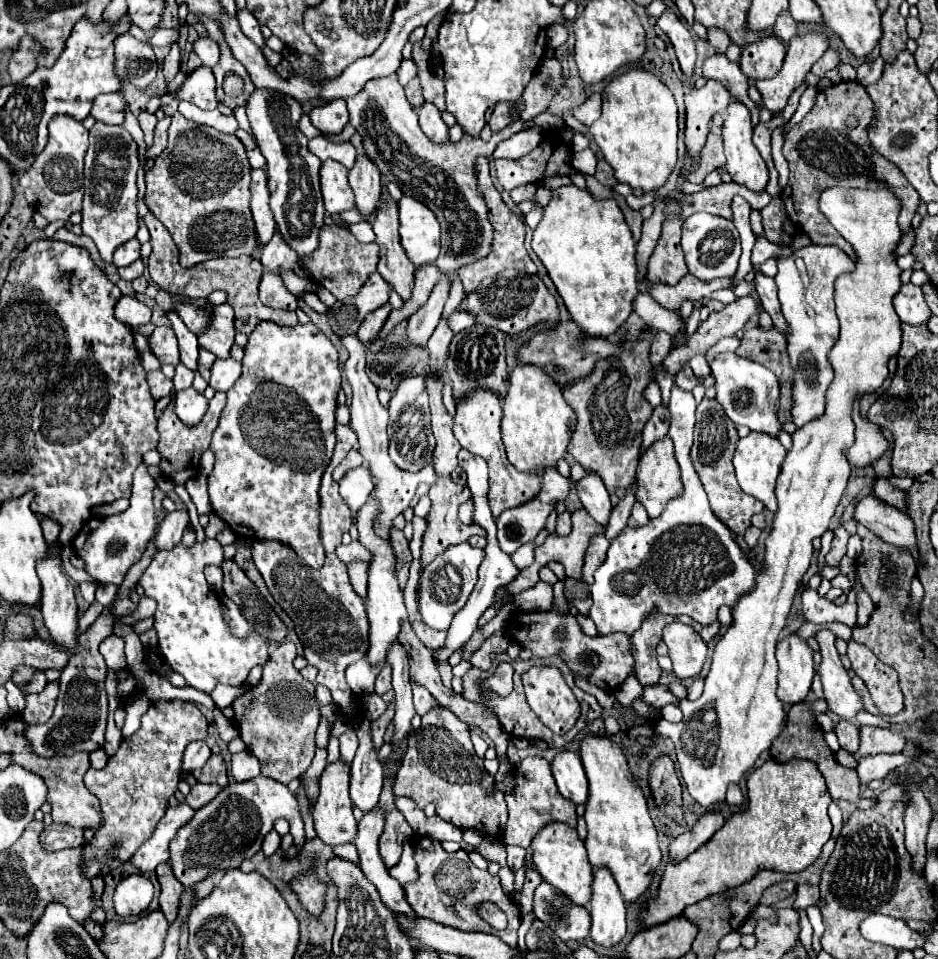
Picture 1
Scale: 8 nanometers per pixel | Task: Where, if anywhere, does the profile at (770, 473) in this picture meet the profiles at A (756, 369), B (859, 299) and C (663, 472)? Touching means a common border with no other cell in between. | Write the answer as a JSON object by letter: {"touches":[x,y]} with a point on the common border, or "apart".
{"A":{"touches":[764,433]},"B":{"touches":[776,482]},"C":"apart"}

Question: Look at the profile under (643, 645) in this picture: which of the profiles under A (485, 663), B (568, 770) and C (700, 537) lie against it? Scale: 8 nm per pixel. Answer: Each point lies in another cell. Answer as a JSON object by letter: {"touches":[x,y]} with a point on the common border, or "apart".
{"A":"apart","B":"apart","C":{"touches":[649,617]}}

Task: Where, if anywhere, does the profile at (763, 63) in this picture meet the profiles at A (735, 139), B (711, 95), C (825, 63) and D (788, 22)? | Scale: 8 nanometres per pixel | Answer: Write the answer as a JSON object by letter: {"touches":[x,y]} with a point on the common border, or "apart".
{"A":"apart","B":"apart","C":"apart","D":{"touches":[778,38]}}

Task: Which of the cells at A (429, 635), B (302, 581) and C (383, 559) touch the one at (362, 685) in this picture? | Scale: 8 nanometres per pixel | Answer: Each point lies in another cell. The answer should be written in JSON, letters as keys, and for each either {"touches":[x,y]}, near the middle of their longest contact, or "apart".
{"A":"apart","B":{"touches":[345,677]},"C":{"touches":[371,663]}}

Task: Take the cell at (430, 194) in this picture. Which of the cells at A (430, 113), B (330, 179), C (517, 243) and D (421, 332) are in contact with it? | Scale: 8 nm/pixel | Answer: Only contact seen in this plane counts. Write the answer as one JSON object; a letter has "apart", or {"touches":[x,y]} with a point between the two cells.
{"A":{"touches":[425,133]},"B":"apart","C":{"touches":[488,221]},"D":{"touches":[450,286]}}

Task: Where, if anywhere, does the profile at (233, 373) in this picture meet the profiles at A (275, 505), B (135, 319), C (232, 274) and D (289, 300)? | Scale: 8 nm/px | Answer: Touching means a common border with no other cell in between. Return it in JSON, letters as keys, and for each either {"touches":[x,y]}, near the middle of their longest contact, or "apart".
{"A":{"touches":[239,377]},"B":"apart","C":"apart","D":"apart"}

